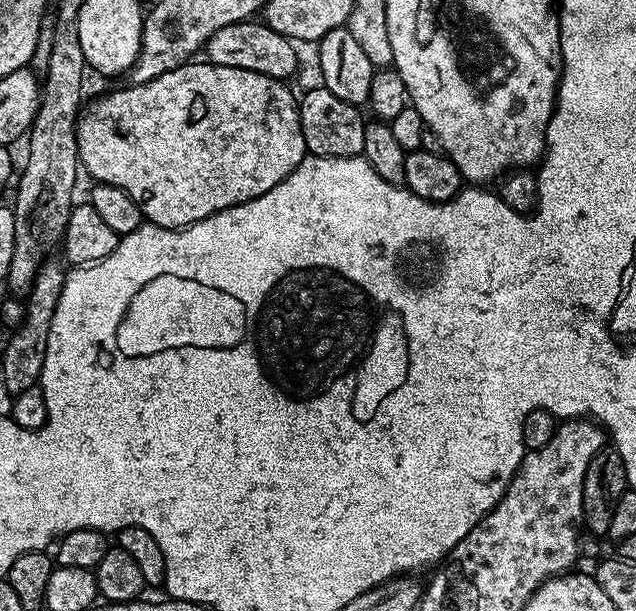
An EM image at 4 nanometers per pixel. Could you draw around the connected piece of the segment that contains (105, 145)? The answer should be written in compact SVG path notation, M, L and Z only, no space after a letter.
M189 61L178 69L170 69L162 73L162 77L154 77L154 81L146 81L135 85L127 85L121 91L112 91L101 97L97 103L87 104L86 110L79 116L76 125L76 147L80 151L80 163L93 175L96 183L117 186L128 194L141 209L143 218L157 227L189 227L191 223L202 221L222 209L230 209L239 203L250 201L254 197L262 197L274 185L278 185L296 166L306 158L306 148L300 124L300 108L297 96L281 80L271 79L262 73L250 73L246 69L230 69L226 65L214 65L207 61Z

